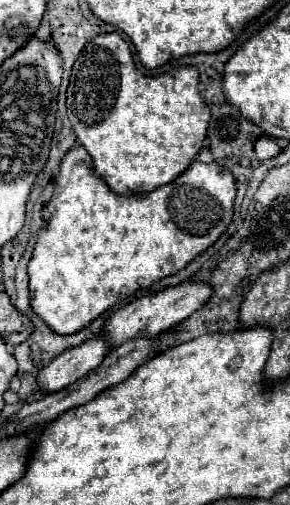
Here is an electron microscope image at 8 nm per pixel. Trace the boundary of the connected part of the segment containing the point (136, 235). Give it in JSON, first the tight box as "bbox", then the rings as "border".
{"bbox":[28,146,236,334],"border":[[[84,146],[66,152],[60,174],[56,178],[54,194],[48,202],[52,212],[46,230],[38,234],[32,260],[28,264],[30,274],[30,302],[34,312],[56,332],[76,334],[108,308],[116,306],[124,298],[138,292],[142,286],[148,288],[156,280],[176,274],[190,264],[198,254],[210,248],[230,226],[234,214],[236,180],[230,170],[216,162],[192,162],[192,166],[176,180],[156,188],[146,196],[120,196],[96,176],[90,154]]]}

